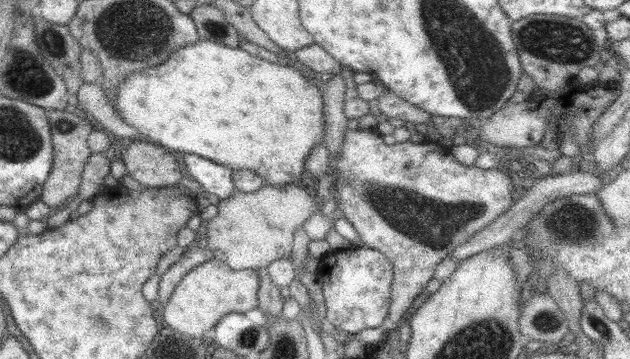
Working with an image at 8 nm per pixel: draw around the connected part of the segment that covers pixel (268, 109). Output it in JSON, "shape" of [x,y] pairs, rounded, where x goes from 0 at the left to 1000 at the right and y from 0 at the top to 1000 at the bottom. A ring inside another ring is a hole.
{"shape":[[[316,111],[313,120],[295,125],[289,136],[283,136],[263,175],[251,181],[251,187],[238,187],[235,198],[222,198],[202,209],[200,228],[184,253],[184,276],[178,281],[178,295],[184,312],[194,323],[194,331],[219,359],[227,387],[235,384],[238,396],[251,407],[273,415],[278,423],[314,432],[317,437],[333,443],[340,454],[349,454],[368,474],[394,471],[403,476],[406,487],[419,493],[432,518],[451,518],[470,504],[483,482],[486,437],[502,412],[516,382],[514,368],[514,284],[511,251],[508,242],[495,234],[487,214],[478,209],[467,187],[448,184],[438,175],[429,175],[421,164],[406,153],[397,153],[383,134],[368,134],[329,111]]]}

